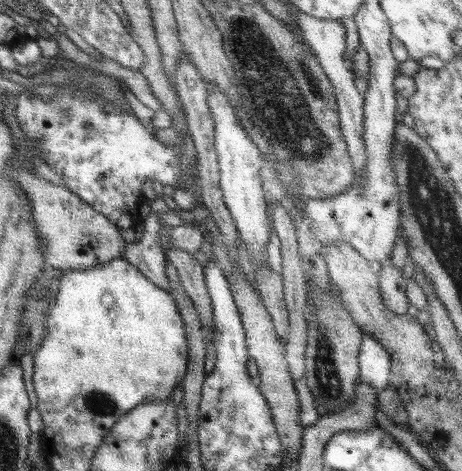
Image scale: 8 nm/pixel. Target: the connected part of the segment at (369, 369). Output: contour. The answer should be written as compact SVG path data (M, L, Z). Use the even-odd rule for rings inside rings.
M368 335L363 336L359 348L359 370L363 382L375 391L383 390L390 377L390 354L381 343Z

